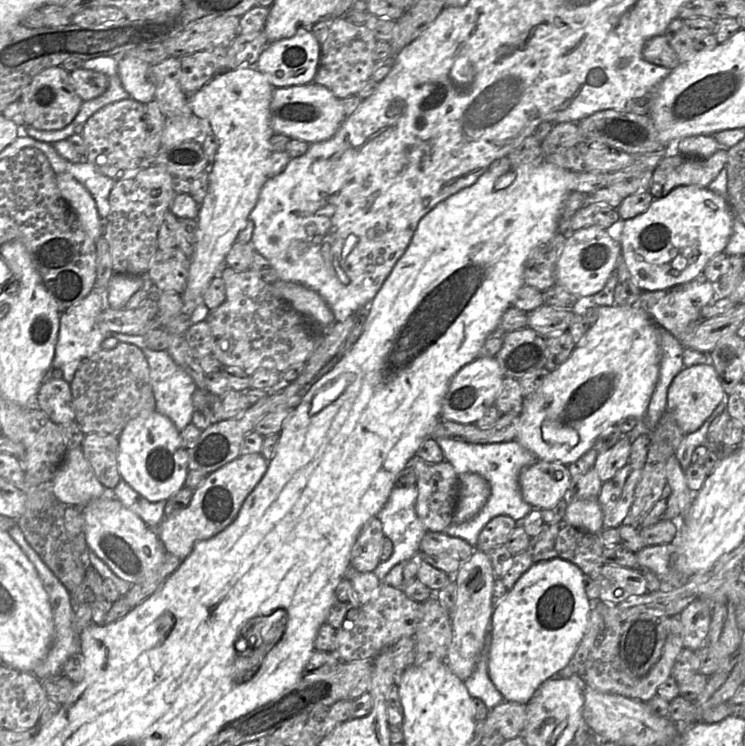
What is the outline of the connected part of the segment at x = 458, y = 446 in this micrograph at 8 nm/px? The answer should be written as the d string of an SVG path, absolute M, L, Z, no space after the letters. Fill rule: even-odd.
M436 438L435 441L443 452L444 460L453 466L458 477L465 473L477 473L487 480L491 488L486 504L474 518L460 524L451 523L444 533L463 539L475 548L481 530L492 518L500 515L509 516L521 524L534 509L522 497L519 474L524 468L536 463L538 458L516 440L490 444L475 444L447 438Z

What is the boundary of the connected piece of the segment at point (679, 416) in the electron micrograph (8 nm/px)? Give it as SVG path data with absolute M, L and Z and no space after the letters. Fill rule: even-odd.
M712 364L684 367L672 380L667 393L667 411L688 435L697 431L721 402L725 391Z

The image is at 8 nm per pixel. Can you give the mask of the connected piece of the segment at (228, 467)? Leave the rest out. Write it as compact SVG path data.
M258 453L241 455L208 474L194 490L189 505L164 517L155 529L165 552L184 560L197 542L210 539L223 531L236 519L244 501L261 481L267 468L268 461Z

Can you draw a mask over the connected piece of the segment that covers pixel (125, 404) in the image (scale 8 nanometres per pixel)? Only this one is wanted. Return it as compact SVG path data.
M119 342L113 349L101 349L84 359L70 383L70 388L75 410L75 421L84 434L99 433L118 437L131 419L144 411L156 410L147 359L142 350L133 344Z

